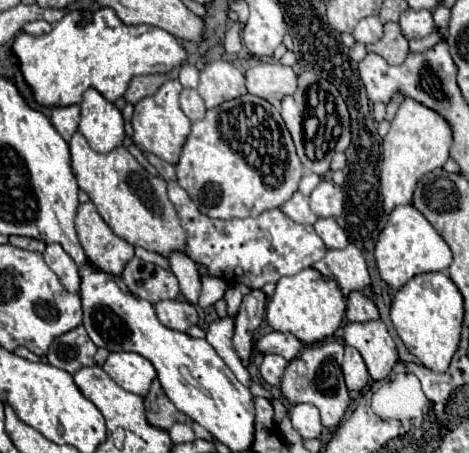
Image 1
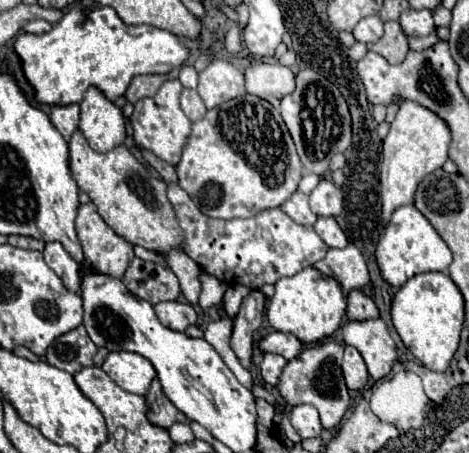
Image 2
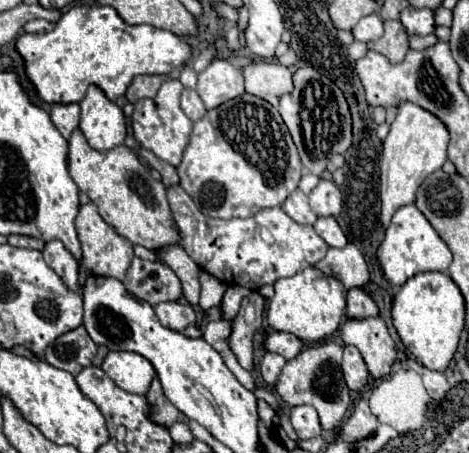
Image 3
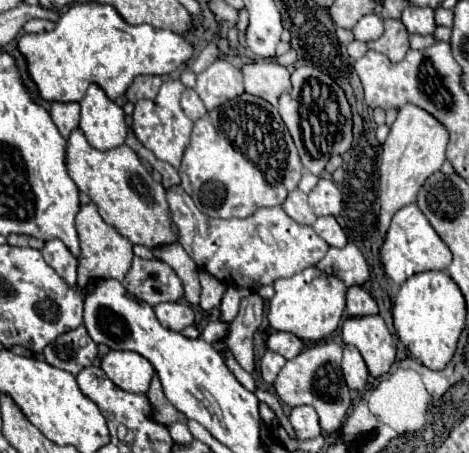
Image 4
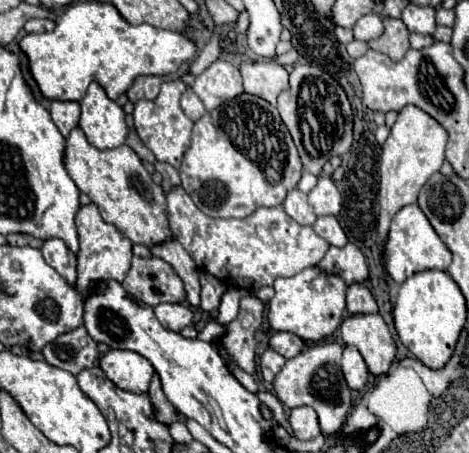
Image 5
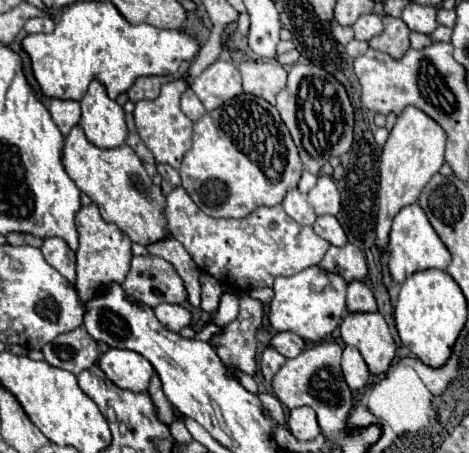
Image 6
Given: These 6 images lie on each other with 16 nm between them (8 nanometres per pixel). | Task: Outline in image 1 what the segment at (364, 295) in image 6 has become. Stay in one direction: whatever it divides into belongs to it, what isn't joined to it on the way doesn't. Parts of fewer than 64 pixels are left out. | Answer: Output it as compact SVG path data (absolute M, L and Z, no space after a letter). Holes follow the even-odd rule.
M350 292L348 308L346 308L346 318L348 318L348 322L376 320L378 318L378 308L362 292Z

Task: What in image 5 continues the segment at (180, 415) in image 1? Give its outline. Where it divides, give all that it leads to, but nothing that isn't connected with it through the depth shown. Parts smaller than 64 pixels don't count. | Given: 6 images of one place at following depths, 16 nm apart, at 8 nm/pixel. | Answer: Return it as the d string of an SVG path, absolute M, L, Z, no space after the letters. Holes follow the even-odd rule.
M156 374L152 376L148 394L150 394L150 400L152 400L154 408L156 408L156 418L158 418L162 424L168 426L168 424L172 424L172 422L176 422L176 420L184 420L184 416L178 414L176 408L174 408L174 406L168 402L168 398L164 396L162 386L160 386L160 378L158 378Z

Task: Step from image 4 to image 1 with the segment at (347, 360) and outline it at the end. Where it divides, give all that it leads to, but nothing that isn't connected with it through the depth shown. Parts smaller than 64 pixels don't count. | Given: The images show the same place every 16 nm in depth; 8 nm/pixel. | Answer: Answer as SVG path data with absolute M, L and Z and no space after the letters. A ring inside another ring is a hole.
M346 346L344 352L344 362L342 362L342 372L344 372L344 380L348 390L362 390L368 384L368 370L366 364L360 356L360 352L352 346Z

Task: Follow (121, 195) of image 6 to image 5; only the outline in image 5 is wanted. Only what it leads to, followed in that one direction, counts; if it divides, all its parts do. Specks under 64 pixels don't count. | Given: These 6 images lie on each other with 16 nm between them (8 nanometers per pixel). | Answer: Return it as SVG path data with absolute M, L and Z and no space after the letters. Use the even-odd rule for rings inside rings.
M76 126L66 138L64 166L80 192L86 192L90 200L100 208L100 216L114 224L134 244L152 246L174 238L168 228L166 196L162 186L152 182L150 174L130 146L122 144L112 150L98 150L86 140L82 128Z

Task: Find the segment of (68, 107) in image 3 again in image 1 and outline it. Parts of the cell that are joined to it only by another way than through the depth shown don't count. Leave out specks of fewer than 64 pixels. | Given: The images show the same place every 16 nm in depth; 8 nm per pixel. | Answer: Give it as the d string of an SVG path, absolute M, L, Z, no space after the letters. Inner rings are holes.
M72 104L72 106L64 106L64 108L52 108L50 120L56 126L56 130L62 134L62 138L68 142L72 138L72 134L78 130L80 106Z

